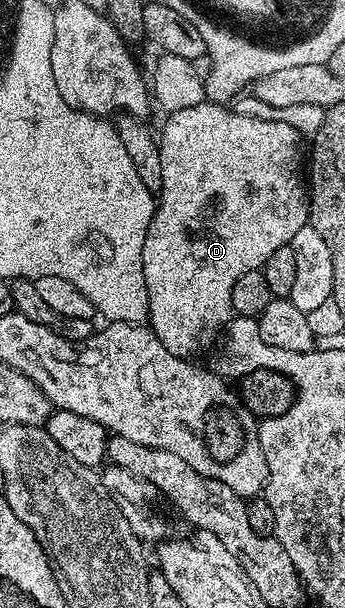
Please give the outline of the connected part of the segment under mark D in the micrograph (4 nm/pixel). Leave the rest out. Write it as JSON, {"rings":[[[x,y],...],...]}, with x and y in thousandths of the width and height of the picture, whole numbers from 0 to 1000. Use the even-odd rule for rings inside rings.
{"rings":[[[597,166],[554,179],[519,179],[487,191],[490,196],[461,215],[461,265],[472,271],[472,304],[449,327],[443,362],[426,377],[426,390],[414,396],[414,462],[426,469],[432,490],[429,536],[455,549],[461,561],[496,581],[522,590],[557,592],[559,584],[580,581],[591,571],[614,572],[652,543],[652,533],[675,518],[670,502],[670,475],[681,475],[681,462],[704,456],[704,449],[754,446],[765,441],[774,423],[797,416],[797,410],[846,401],[855,383],[890,372],[896,363],[896,322],[890,301],[878,293],[878,255],[872,262],[872,235],[878,225],[843,206],[820,199],[762,199],[745,192],[704,192],[681,186],[672,174],[643,173],[629,166]]]}

